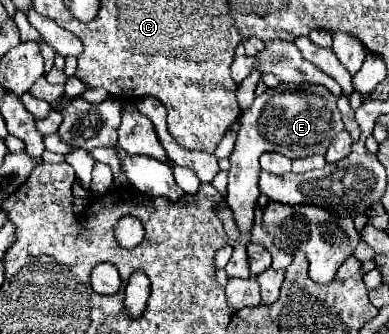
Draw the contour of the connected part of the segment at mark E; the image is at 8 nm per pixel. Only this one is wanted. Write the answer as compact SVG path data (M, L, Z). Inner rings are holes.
M278 84L276 88L268 88L262 96L258 96L254 100L254 104L248 110L244 110L240 114L240 132L236 138L236 146L230 154L230 174L228 174L228 194L226 194L226 204L230 206L230 210L234 214L234 220L236 220L238 230L240 230L240 238L234 246L234 254L232 254L230 262L224 268L228 278L250 278L252 276L250 266L248 266L246 246L250 242L250 230L254 224L254 208L256 208L256 202L260 196L260 190L258 190L258 158L264 152L282 152L292 160L294 158L306 158L312 154L326 154L328 144L340 134L342 128L344 128L344 124L342 124L340 110L336 108L336 96L328 88L318 86L318 84ZM292 90L308 90L308 102L294 98L290 94Z

